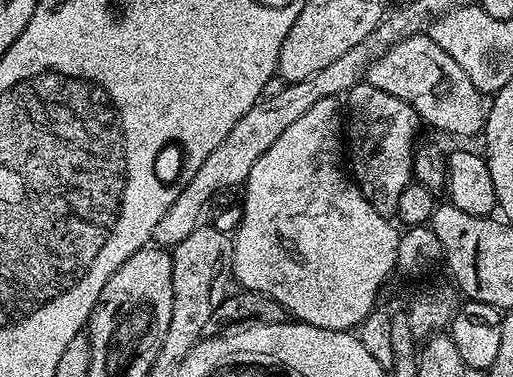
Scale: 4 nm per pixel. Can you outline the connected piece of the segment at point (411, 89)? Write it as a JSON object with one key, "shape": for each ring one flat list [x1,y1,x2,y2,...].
{"shape":[[427,33,410,35,407,39,395,43,379,58,367,66,366,82,372,83,377,91,384,91,401,101,411,104,424,124,429,123,439,131,448,131,451,135,475,135,482,132,485,122,485,99,474,87,473,81,466,75,461,65,453,61,449,53,445,53]]}

